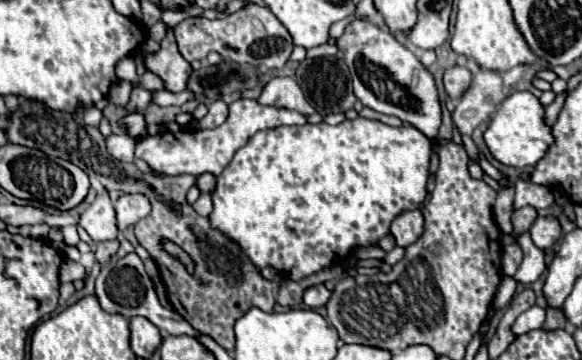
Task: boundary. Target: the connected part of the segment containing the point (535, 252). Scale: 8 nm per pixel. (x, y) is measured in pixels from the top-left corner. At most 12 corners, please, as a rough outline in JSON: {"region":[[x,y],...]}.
{"region":[[530,233],[518,237],[524,251],[514,279],[534,283],[546,269],[544,251]]}

